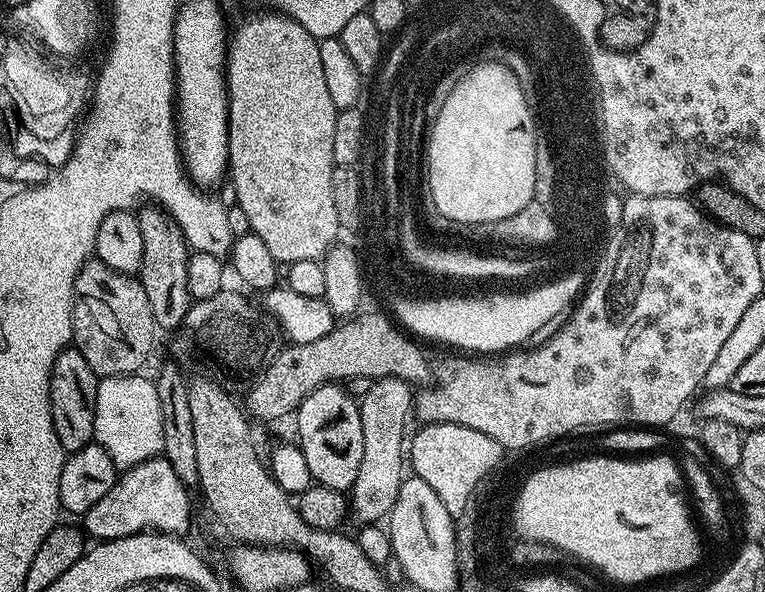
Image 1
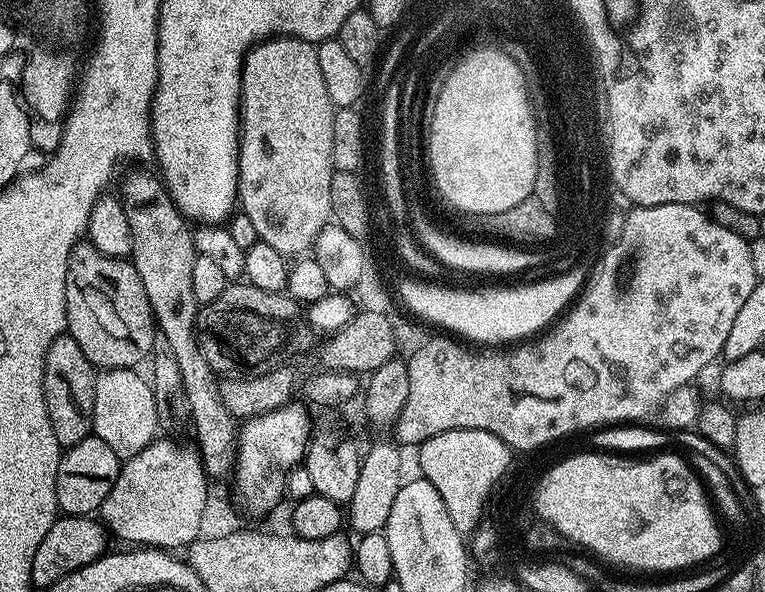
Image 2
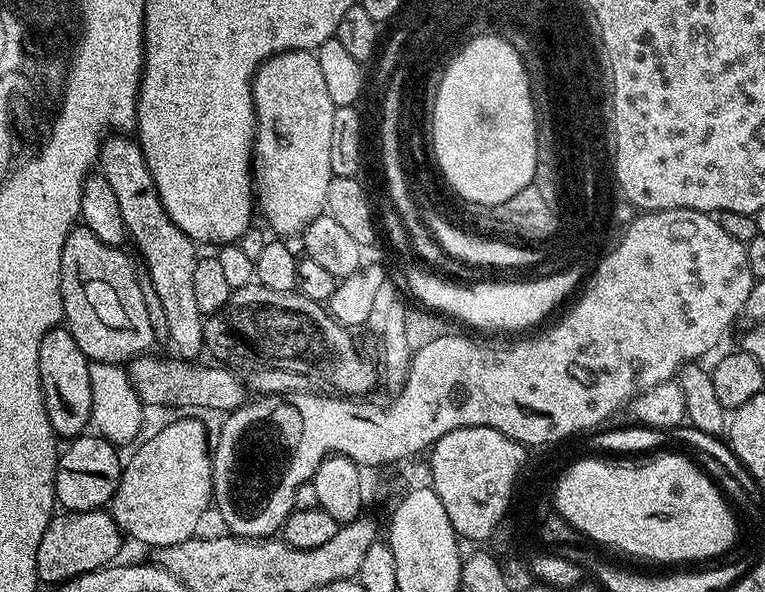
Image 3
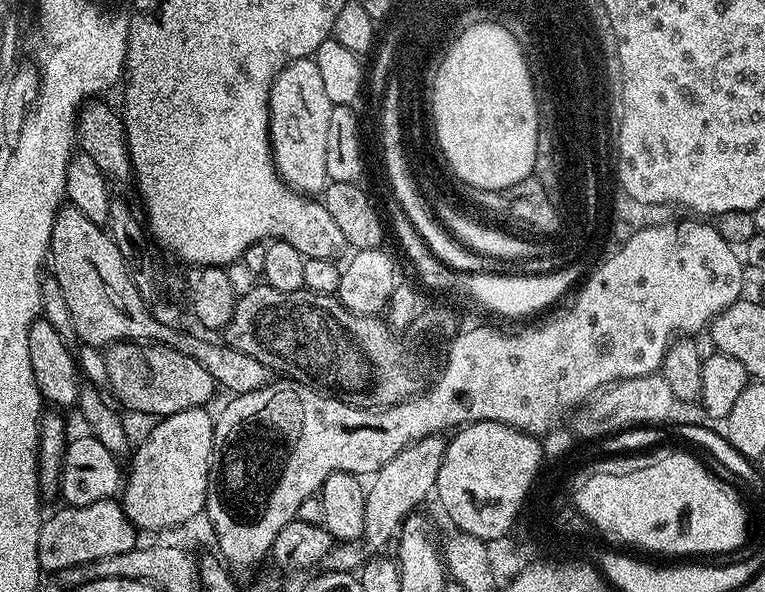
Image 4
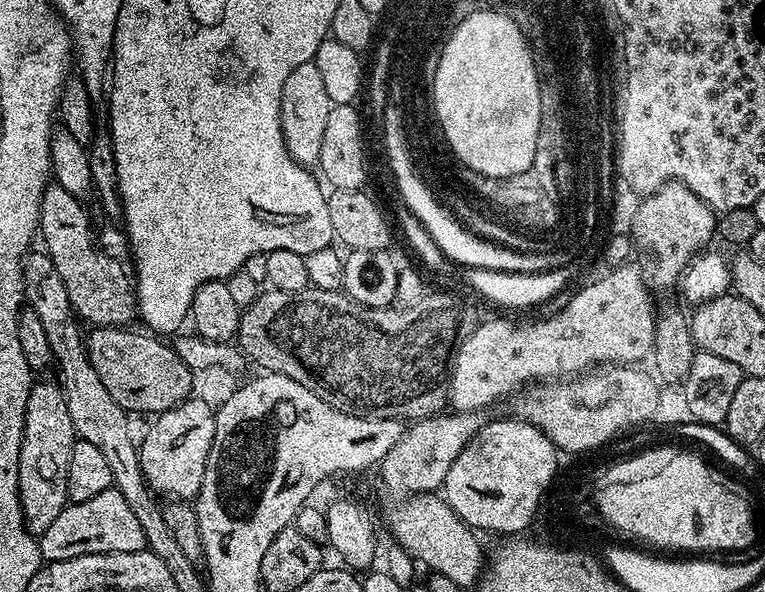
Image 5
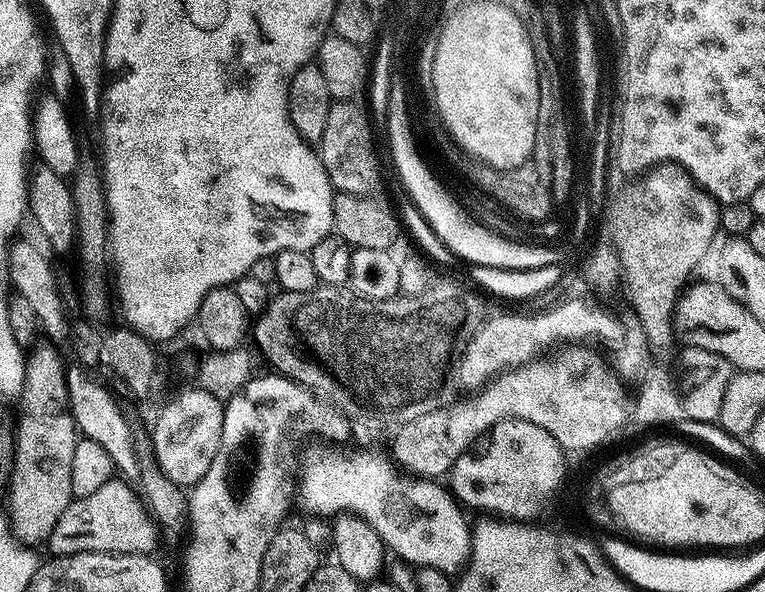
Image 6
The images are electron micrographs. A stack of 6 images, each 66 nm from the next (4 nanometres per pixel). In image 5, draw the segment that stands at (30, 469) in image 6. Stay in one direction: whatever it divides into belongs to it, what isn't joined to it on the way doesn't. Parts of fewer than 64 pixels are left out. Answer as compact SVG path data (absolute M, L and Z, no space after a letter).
M37 381L28 412L26 444L19 470L19 498L25 528L39 536L68 505L70 456L78 437L70 418L65 390L59 383Z

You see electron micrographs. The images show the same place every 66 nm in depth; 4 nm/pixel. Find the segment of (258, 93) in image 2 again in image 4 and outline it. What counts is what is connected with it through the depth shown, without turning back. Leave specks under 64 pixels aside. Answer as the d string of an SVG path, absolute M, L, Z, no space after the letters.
M315 59L290 62L281 70L278 78L274 78L268 103L268 136L272 139L272 161L284 183L298 192L320 194L329 183L326 174L326 138L330 134L330 114L333 107Z

